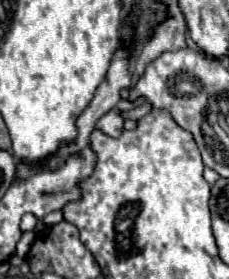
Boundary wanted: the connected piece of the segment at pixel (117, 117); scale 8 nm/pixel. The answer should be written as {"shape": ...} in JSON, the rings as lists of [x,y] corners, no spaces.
{"shape":[[[114,107],[112,111],[108,111],[108,115],[102,115],[96,123],[98,129],[102,129],[106,135],[110,137],[120,137],[120,133],[124,131],[124,117],[122,113]]]}

